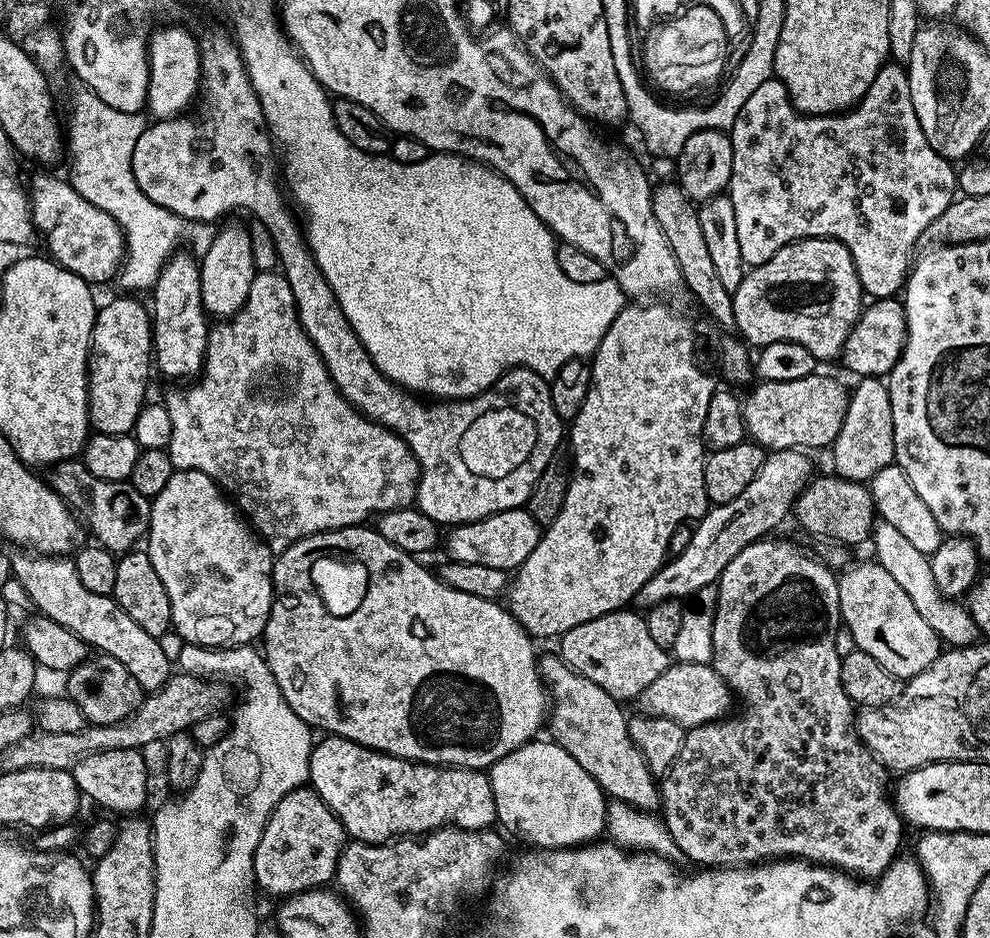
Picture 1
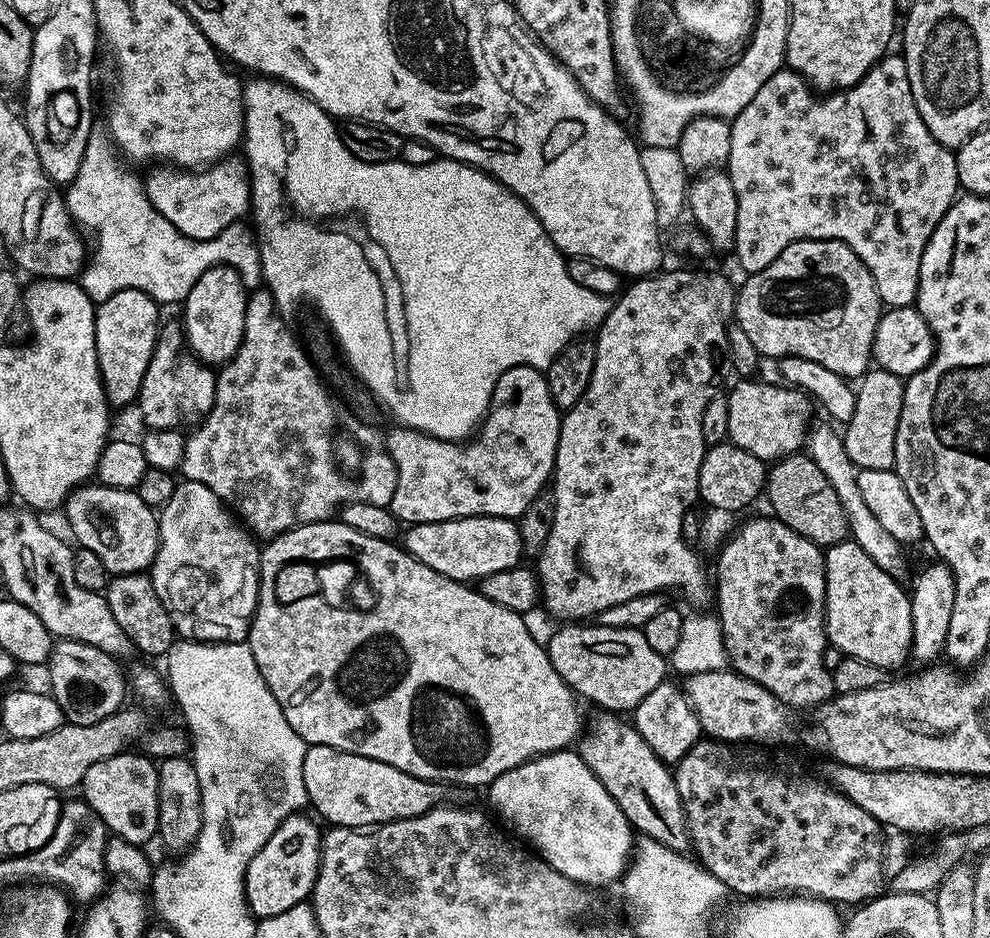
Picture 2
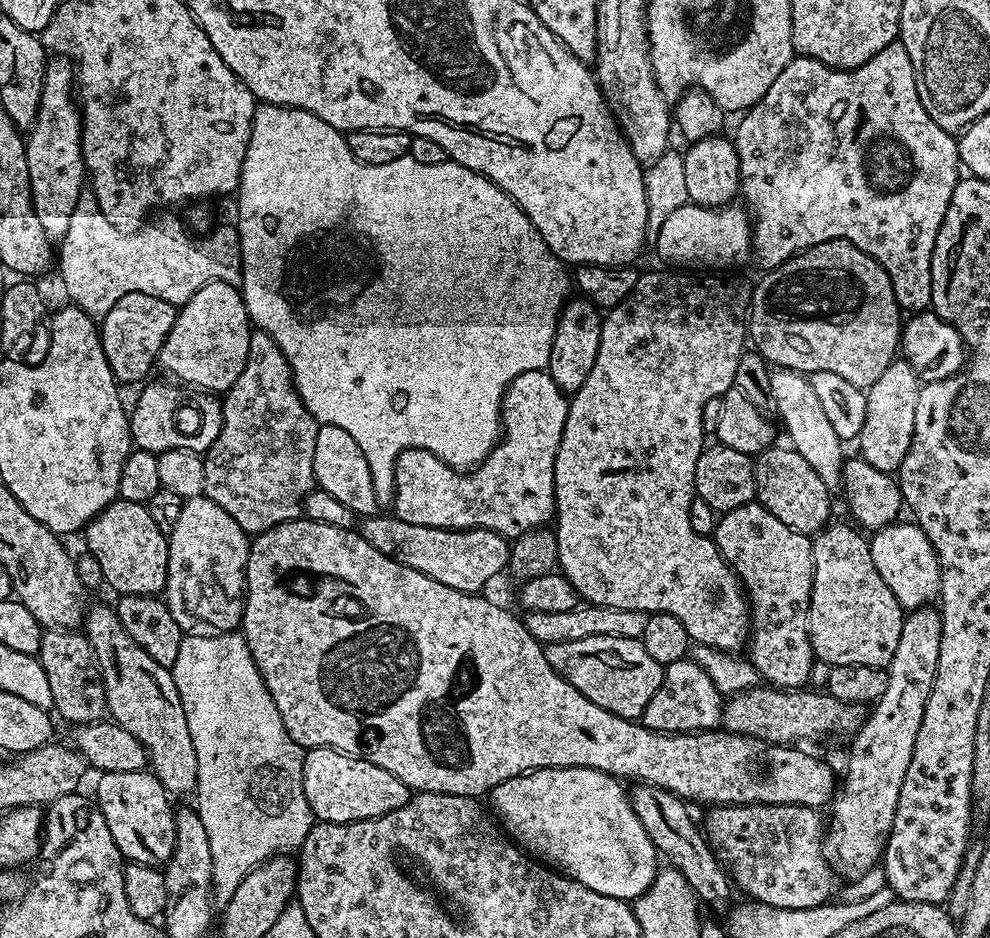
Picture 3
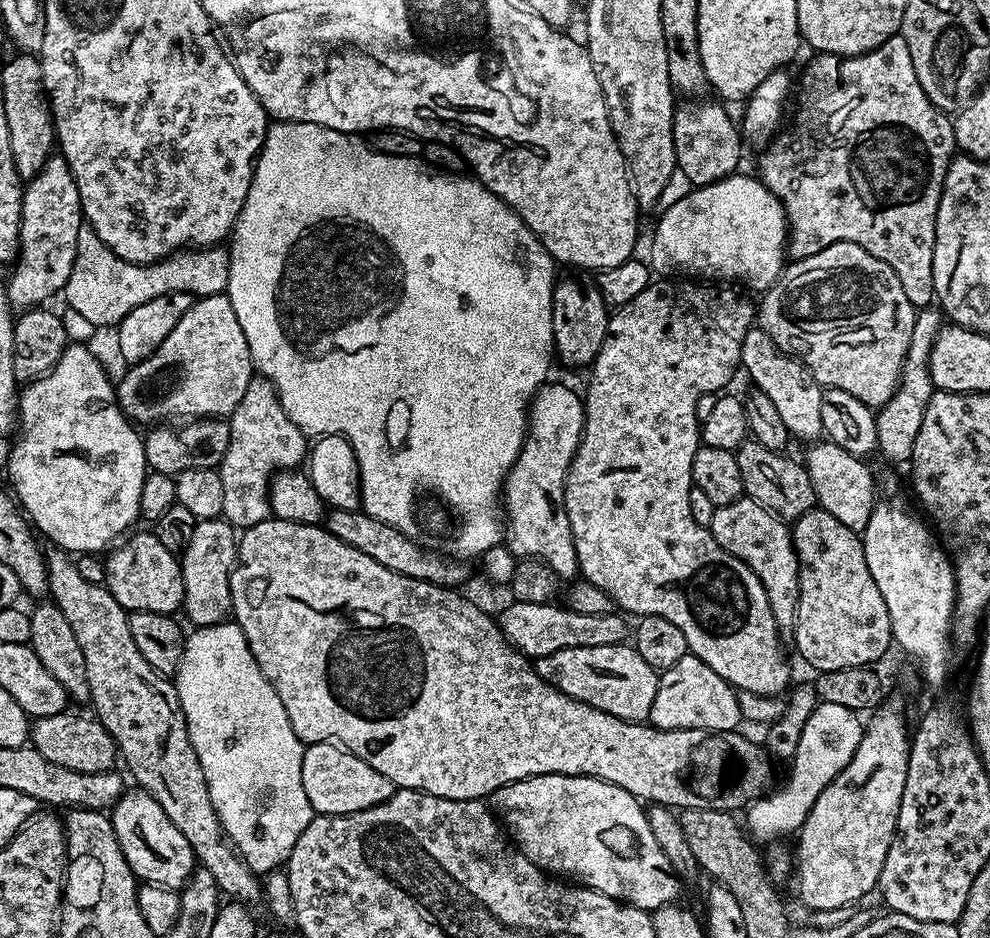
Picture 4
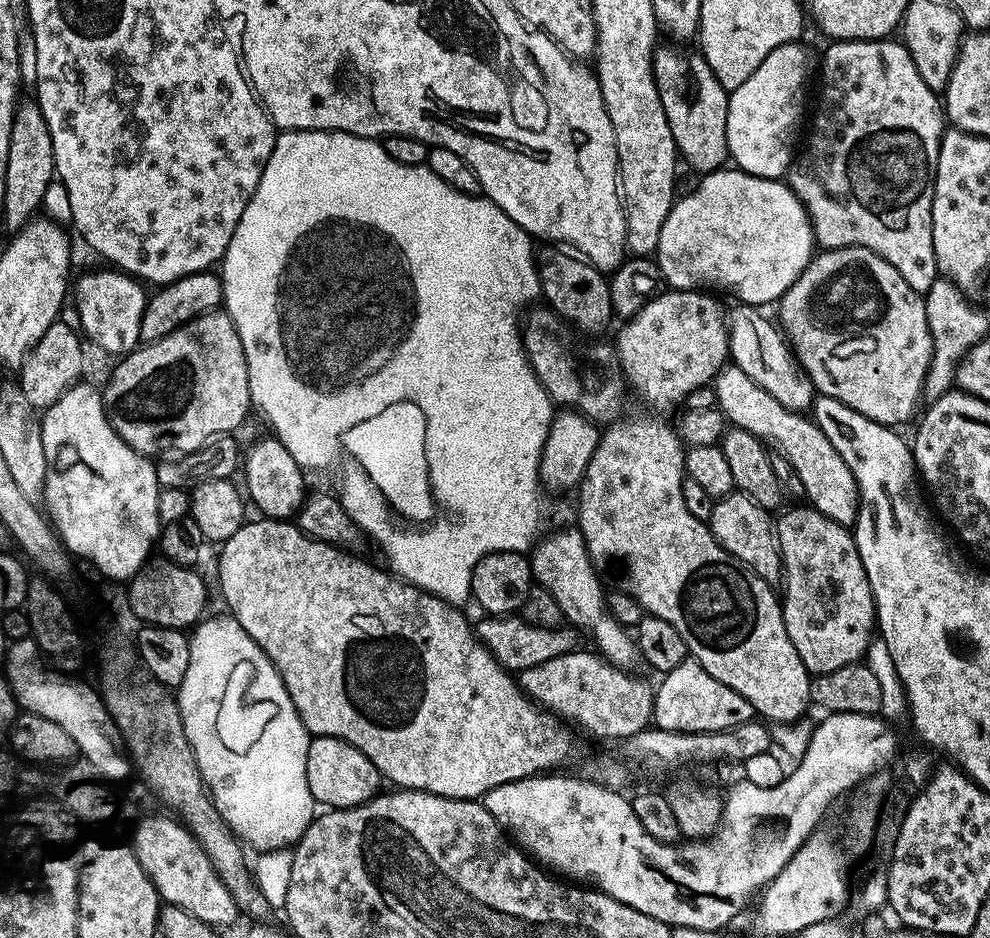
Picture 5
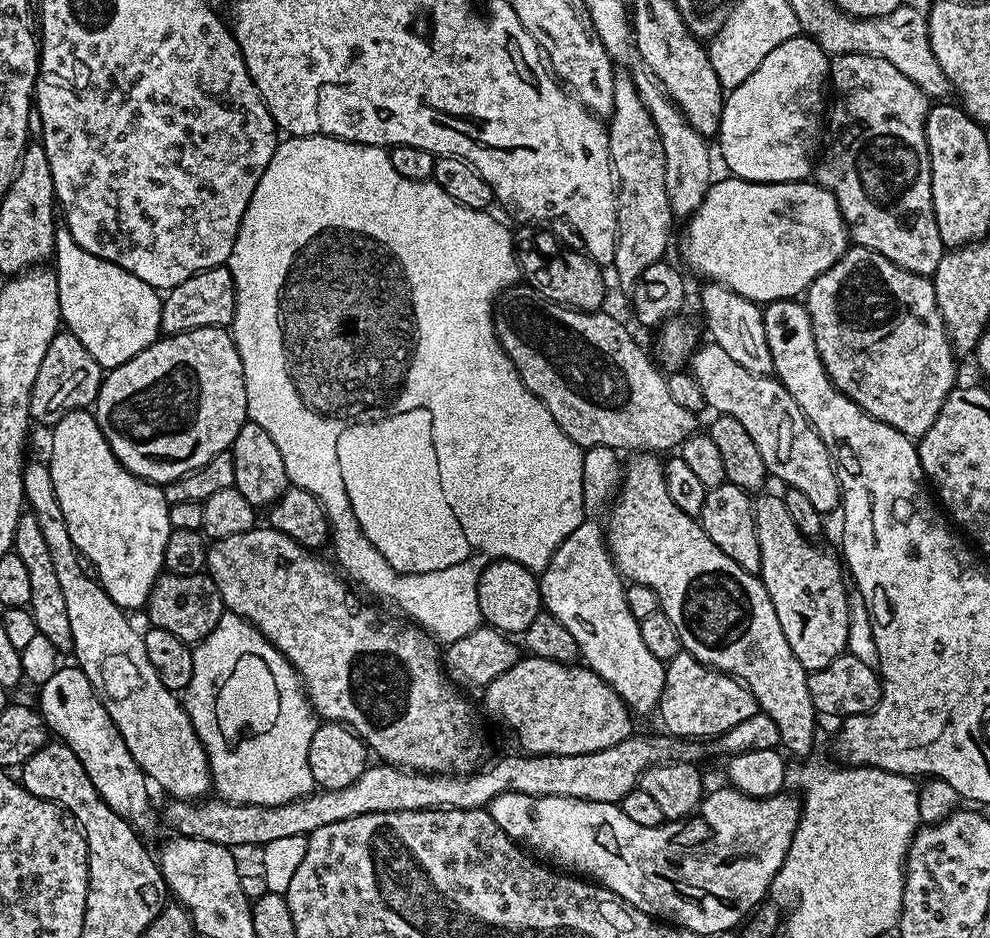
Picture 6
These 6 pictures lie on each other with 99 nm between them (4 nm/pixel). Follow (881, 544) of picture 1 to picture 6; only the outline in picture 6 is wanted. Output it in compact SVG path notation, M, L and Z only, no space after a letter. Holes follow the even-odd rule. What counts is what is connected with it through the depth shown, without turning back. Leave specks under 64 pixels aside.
M708 282L700 292L700 304L704 307L704 320L708 323L708 332L711 343L722 346L738 366L746 366L759 376L769 375L772 368L773 345L766 342L766 330L764 329L764 313L761 305L755 300L742 298L734 290L730 290L725 284Z

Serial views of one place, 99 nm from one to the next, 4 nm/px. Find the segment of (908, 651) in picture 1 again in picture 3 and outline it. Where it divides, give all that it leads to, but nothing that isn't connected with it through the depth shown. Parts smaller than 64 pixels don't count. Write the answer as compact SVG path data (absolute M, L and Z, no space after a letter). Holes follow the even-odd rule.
M829 523L811 537L816 567L808 607L812 654L824 666L861 664L887 669L894 658L894 650L898 650L904 609L898 598L890 594L890 586L882 582L878 566L874 566L869 537L848 524Z

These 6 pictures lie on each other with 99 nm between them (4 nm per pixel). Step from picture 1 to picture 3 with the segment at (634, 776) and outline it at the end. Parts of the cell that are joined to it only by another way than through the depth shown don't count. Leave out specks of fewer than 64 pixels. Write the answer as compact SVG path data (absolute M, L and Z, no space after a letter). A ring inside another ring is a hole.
M640 782L633 788L636 789L631 789L630 792L632 809L634 814L638 814L657 853L661 857L669 856L672 859L669 860L671 867L680 871L682 878L686 878L688 885L705 905L722 903L731 892L734 892L733 885L730 883L725 865L718 859L717 853L698 827L697 821L696 824L692 821L692 816L688 813L689 805L673 792L653 784Z

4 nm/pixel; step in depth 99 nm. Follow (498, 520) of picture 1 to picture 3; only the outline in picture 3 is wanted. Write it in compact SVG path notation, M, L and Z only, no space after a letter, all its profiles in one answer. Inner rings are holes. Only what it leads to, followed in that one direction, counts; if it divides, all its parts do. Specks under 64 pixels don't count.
M377 514L367 517L358 531L374 550L382 550L390 558L450 586L473 594L479 593L488 579L505 571L508 566L509 541L488 528L435 528L434 526L414 526L402 522L395 514Z

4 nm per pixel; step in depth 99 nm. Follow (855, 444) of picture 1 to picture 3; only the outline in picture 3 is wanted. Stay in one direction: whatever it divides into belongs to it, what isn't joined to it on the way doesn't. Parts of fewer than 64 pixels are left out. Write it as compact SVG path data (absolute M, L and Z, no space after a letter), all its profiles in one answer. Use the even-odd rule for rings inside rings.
M903 358L893 360L886 370L882 370L878 380L866 389L865 421L858 437L860 444L859 459L870 462L874 470L882 470L889 474L899 473L906 450L910 448L914 432L914 409L918 404L918 394L922 384L917 373Z

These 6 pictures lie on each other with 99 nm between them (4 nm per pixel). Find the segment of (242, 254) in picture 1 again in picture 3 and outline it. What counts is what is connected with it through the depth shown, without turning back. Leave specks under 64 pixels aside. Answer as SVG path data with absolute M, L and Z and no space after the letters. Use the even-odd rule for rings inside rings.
M211 281L178 308L176 321L160 351L159 367L169 372L181 385L223 394L230 391L246 358L254 325L248 318L244 294L239 287L222 281Z

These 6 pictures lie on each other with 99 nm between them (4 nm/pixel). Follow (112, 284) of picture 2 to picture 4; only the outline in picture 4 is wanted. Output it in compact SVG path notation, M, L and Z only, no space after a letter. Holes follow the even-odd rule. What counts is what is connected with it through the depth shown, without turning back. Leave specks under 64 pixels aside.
M87 224L78 230L74 265L67 278L62 298L71 310L91 327L116 326L134 306L170 293L190 293L195 297L225 293L229 284L230 254L223 247L177 250L150 264L130 263L114 254Z

